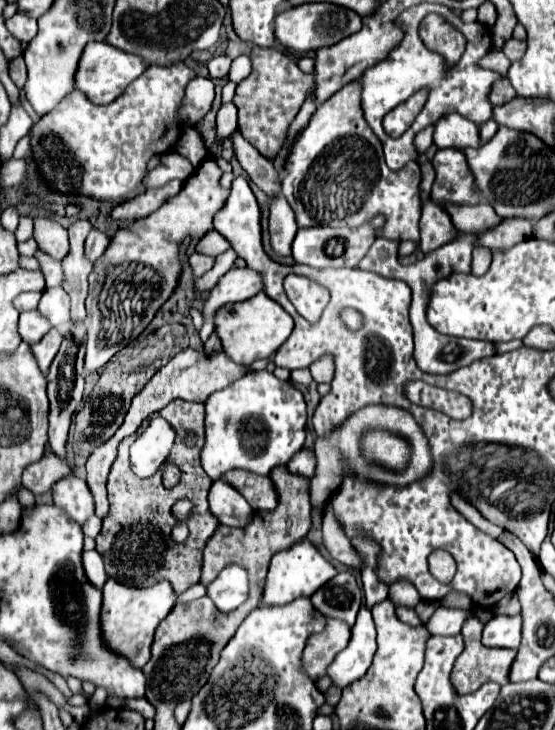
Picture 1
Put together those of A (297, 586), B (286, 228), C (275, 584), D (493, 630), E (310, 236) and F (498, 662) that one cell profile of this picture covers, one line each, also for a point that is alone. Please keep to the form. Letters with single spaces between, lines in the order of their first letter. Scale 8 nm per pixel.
A C
B
D
E
F

